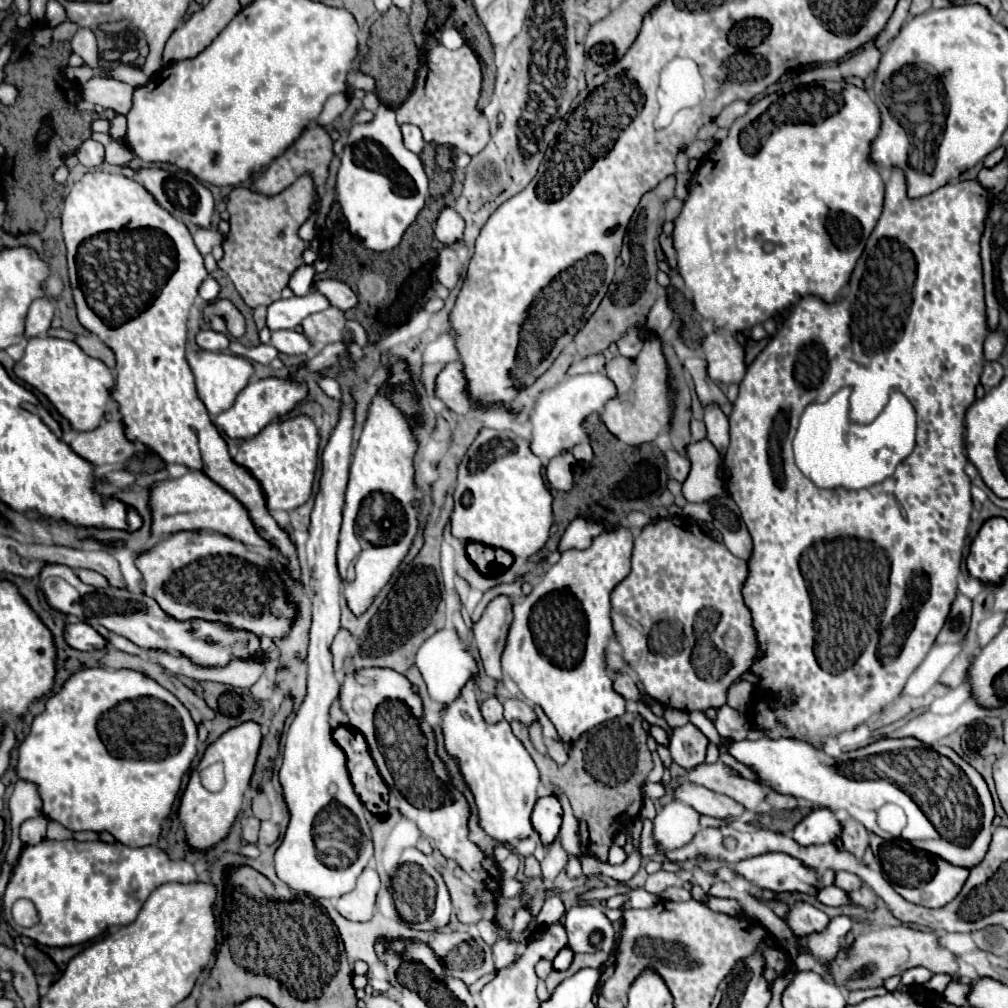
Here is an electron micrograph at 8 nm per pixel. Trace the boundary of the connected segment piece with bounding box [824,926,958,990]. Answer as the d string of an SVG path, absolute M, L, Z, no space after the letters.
M880 926L856 936L854 944L856 944L856 956L852 956L852 960L844 960L844 956L836 956L836 964L832 964L832 972L824 974L828 980L836 980L836 984L846 990L878 988L884 976L896 976L914 966L924 966L934 974L942 972L950 976L958 970L956 956L938 942L938 936L934 932L912 930L908 926Z

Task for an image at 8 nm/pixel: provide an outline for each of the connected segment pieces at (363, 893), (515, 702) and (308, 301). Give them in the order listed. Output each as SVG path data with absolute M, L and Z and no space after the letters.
M364 868L364 872L356 880L356 888L344 894L336 902L336 910L354 922L366 922L374 914L374 900L380 888L380 880L374 868Z
M520 698L504 700L504 718L506 718L506 722L514 722L514 720L522 722L524 726L530 726L538 720L534 708Z
M318 290L308 292L306 296L298 298L292 296L288 300L278 300L274 304L268 306L268 318L266 318L266 326L270 330L280 330L280 328L296 328L306 316L322 312L330 306L328 298L324 294L320 294Z

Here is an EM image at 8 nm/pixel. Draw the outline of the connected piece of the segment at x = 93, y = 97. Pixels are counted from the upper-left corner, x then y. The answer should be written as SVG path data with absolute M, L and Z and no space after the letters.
M94 76L86 84L82 84L82 98L86 102L112 108L124 116L132 110L132 94L134 94L132 86L112 78Z

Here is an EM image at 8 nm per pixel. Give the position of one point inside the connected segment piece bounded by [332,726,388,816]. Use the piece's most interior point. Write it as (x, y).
(368, 783)

